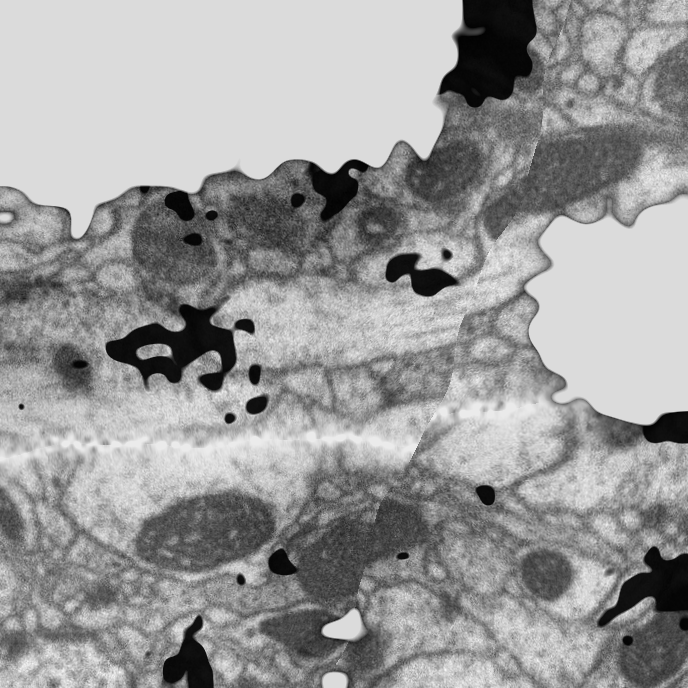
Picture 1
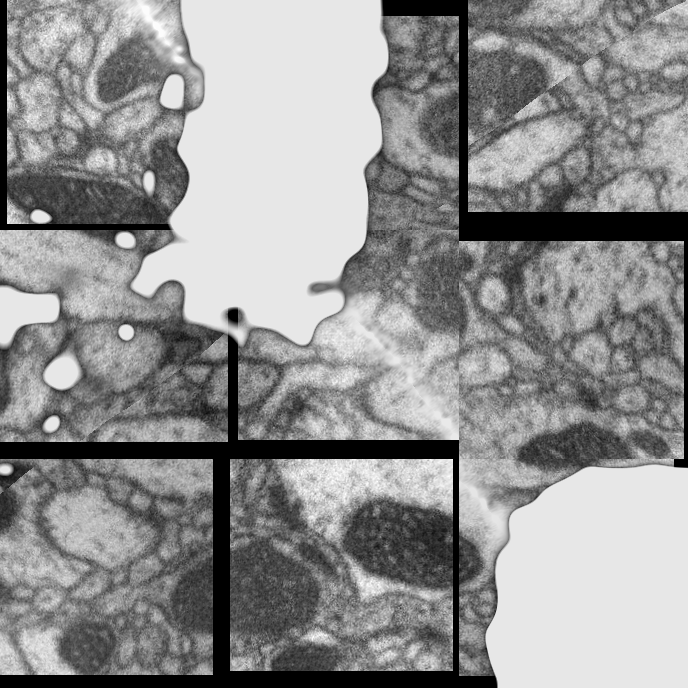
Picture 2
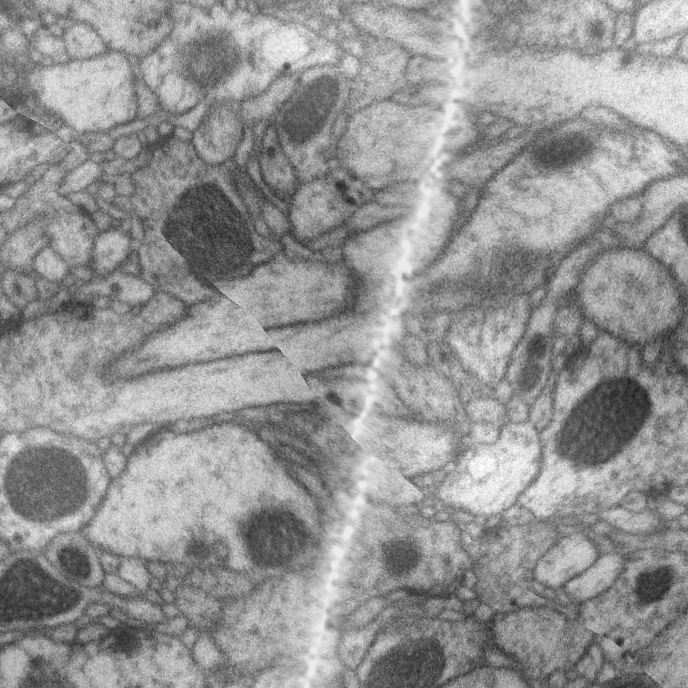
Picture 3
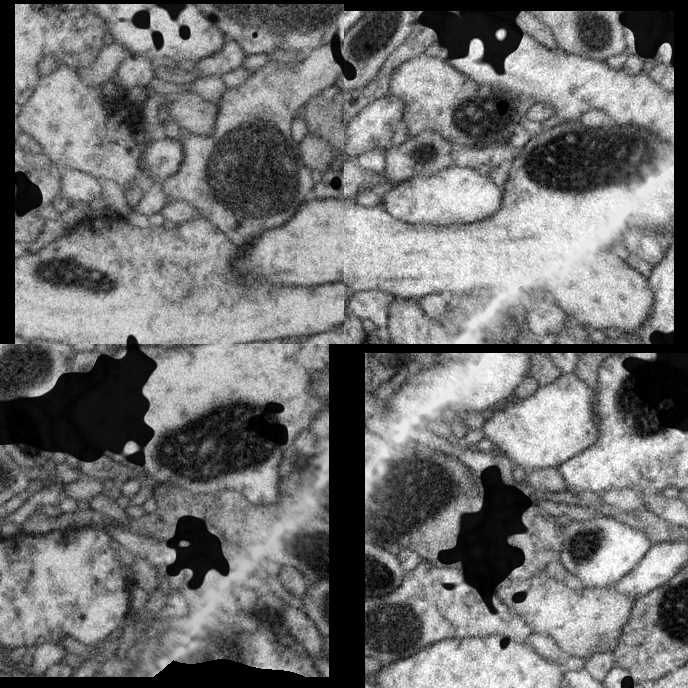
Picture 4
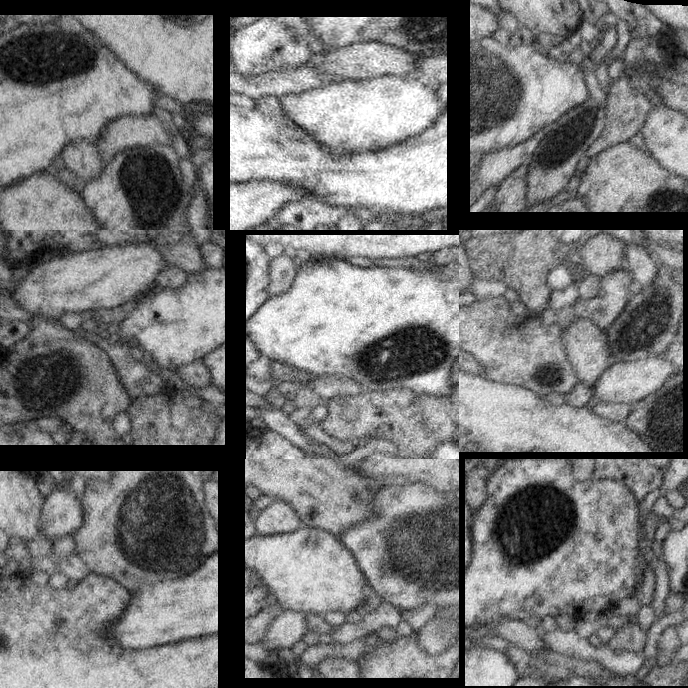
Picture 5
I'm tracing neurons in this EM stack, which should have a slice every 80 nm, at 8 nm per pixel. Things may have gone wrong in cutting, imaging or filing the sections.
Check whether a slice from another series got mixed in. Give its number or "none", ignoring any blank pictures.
none

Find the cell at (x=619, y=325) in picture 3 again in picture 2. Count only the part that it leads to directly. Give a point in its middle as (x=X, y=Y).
(x=96, y=362)

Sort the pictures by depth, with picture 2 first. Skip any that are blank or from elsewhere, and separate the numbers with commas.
2, 1, 4, 5, 3

